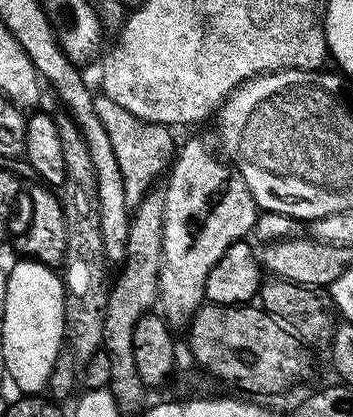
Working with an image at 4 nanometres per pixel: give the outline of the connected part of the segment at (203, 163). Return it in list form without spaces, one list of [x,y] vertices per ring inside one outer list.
[[[187,140],[180,152],[178,149],[165,176],[163,261],[157,304],[172,326],[190,325],[192,316],[205,302],[209,272],[234,243],[250,237],[251,227],[261,217],[261,209],[255,205],[238,168],[216,156],[205,141]]]

